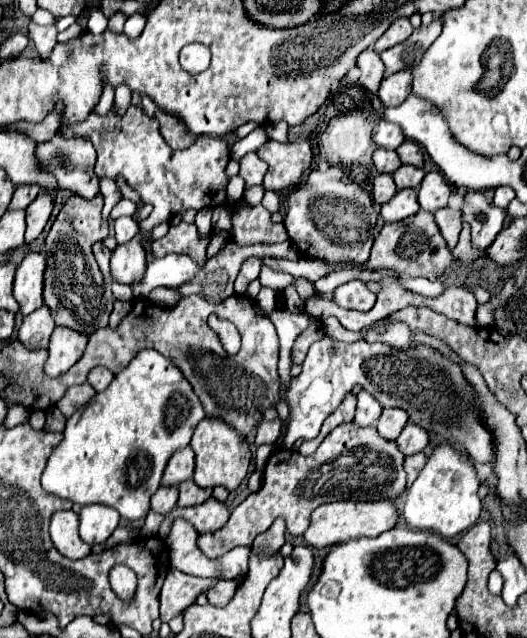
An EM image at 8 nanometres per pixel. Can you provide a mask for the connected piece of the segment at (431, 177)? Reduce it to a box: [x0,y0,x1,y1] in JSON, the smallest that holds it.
[419,172,451,212]

